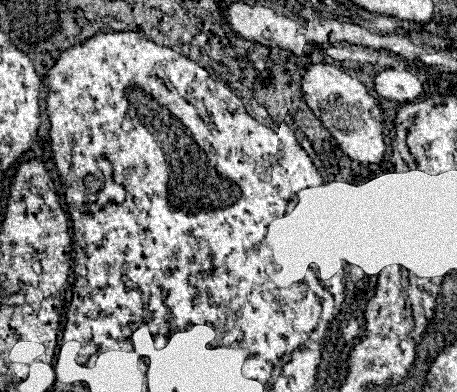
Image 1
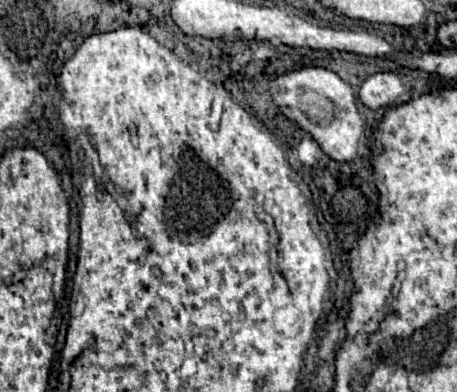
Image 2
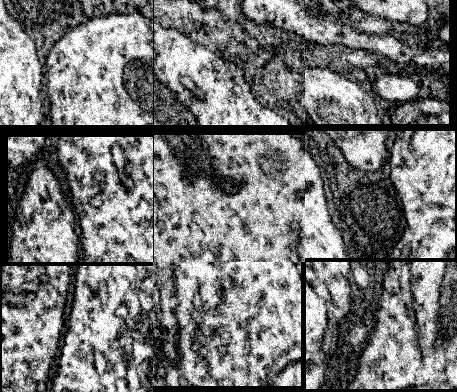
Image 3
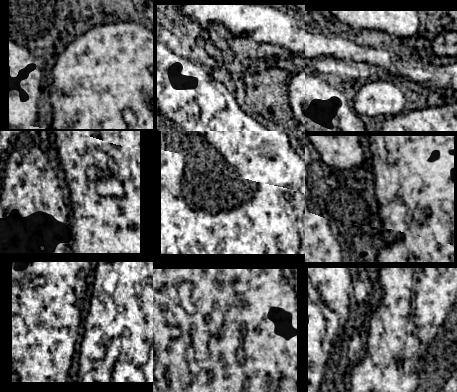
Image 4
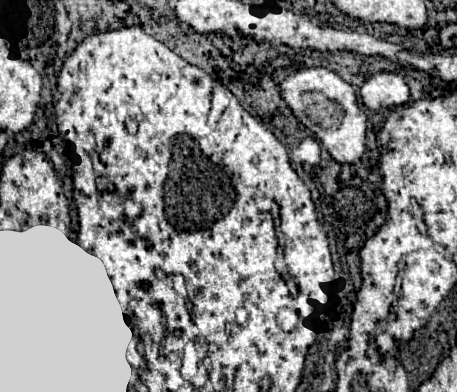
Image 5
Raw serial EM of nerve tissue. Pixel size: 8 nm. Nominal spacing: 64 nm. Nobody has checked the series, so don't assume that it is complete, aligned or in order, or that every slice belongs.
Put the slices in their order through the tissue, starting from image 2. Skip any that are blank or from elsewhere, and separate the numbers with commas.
2, 5, 4, 1, 3

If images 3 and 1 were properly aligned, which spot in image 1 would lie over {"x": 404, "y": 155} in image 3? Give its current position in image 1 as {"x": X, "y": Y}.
{"x": 408, "y": 150}

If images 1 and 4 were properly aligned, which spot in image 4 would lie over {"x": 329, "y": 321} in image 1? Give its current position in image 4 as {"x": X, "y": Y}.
{"x": 339, "y": 338}

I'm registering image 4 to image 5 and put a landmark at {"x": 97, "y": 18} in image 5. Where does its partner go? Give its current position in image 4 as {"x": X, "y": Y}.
{"x": 96, "y": 13}

